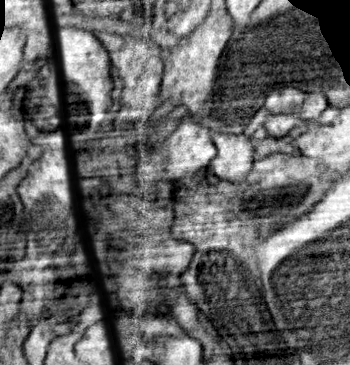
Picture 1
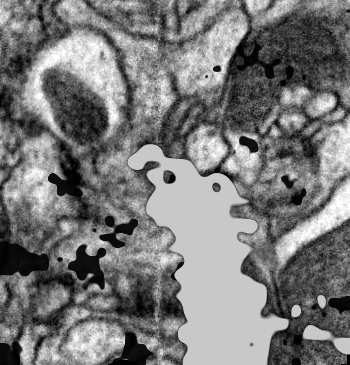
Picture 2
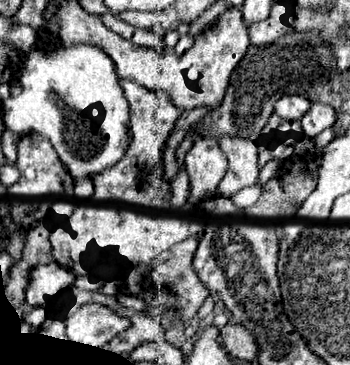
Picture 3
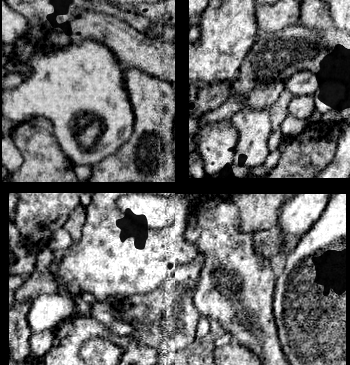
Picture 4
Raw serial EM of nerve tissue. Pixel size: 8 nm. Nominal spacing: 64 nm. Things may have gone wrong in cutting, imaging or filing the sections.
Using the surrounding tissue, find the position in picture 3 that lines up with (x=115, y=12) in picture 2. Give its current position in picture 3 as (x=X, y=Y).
(x=115, y=22)

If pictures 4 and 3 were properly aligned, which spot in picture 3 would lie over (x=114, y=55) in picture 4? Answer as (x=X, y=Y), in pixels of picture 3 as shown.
(x=112, y=68)

